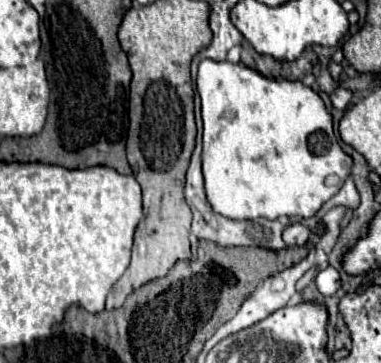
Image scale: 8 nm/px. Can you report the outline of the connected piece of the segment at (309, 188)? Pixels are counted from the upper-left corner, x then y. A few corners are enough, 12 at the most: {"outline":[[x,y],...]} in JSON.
{"outline":[[204,59],[214,213],[314,217],[350,175],[302,81]]}

